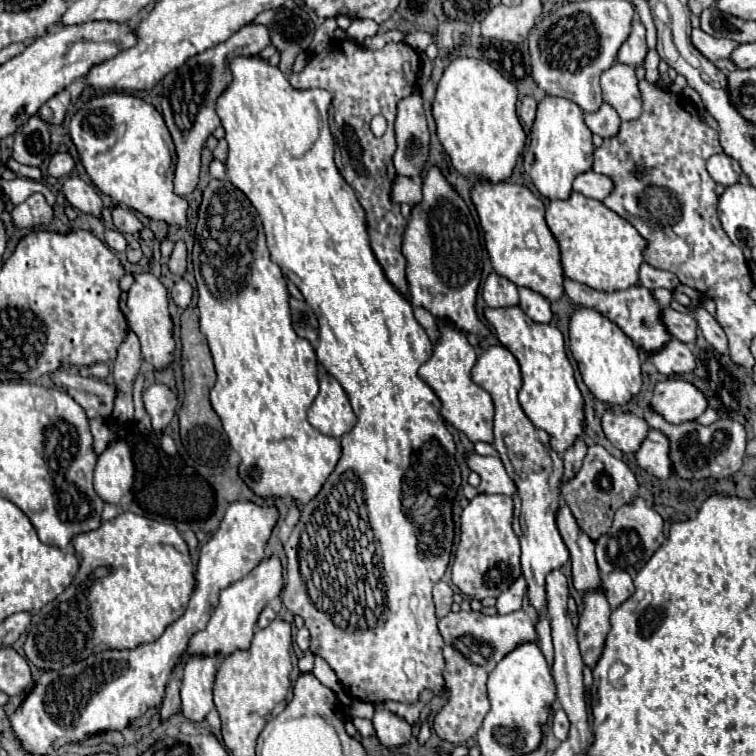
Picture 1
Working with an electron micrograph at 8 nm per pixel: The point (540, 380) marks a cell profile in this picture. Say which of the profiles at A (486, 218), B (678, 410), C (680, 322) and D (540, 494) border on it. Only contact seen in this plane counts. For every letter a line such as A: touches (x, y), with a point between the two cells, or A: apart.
A: touches (502, 307)
B: apart
C: apart
D: touches (520, 387)

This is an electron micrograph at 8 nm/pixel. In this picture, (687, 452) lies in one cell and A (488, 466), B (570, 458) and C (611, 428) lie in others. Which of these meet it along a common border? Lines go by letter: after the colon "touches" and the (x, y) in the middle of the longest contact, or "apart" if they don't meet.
A: apart
B: apart
C: touches (646, 422)

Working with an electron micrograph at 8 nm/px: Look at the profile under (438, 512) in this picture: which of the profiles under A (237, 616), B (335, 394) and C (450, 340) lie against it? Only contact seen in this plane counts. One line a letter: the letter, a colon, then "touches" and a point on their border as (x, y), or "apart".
A: touches (281, 589)
B: touches (348, 400)
C: touches (430, 386)

